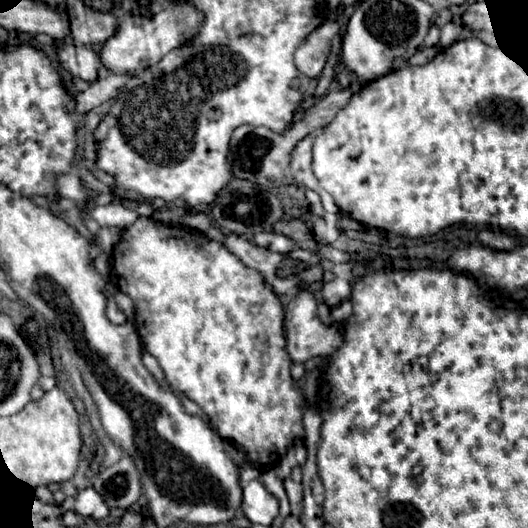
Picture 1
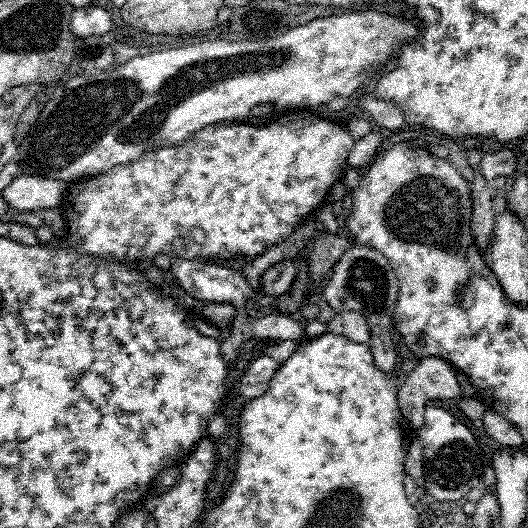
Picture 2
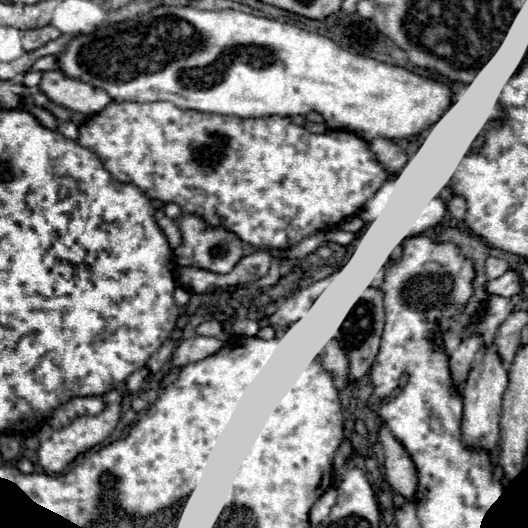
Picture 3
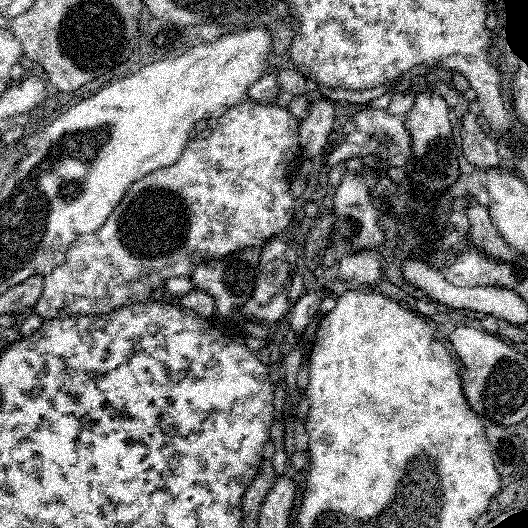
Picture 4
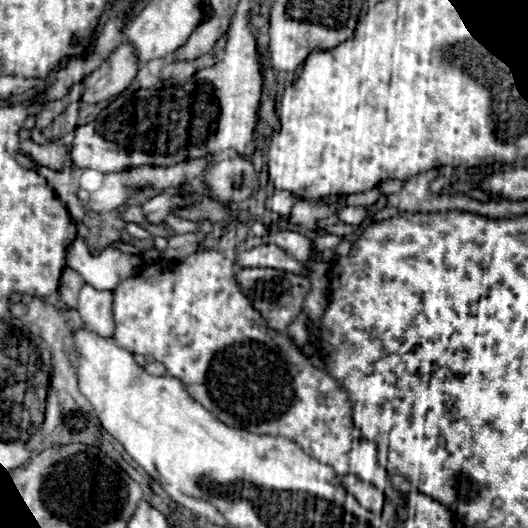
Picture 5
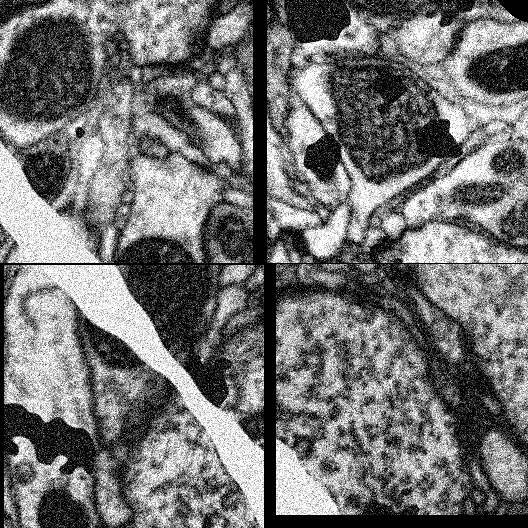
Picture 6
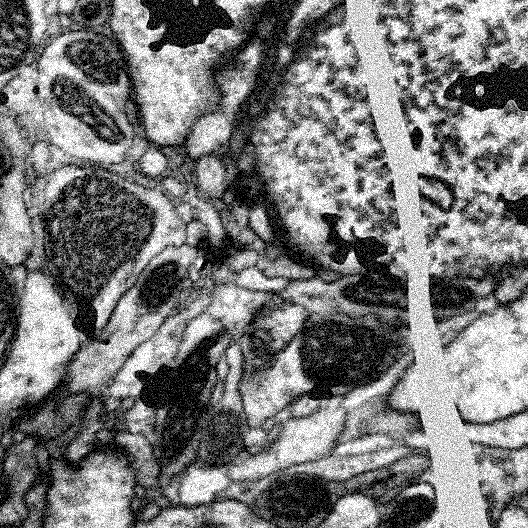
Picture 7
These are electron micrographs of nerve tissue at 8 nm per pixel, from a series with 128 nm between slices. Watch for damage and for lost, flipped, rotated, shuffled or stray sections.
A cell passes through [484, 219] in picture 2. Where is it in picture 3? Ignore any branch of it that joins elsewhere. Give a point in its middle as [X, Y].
[462, 360]

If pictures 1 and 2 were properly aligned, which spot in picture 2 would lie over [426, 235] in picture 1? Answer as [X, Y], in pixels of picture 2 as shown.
[240, 427]

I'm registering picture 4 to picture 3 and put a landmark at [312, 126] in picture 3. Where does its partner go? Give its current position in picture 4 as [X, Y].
[206, 133]

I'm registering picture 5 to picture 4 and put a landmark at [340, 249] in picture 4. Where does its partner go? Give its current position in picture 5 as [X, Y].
[230, 195]

